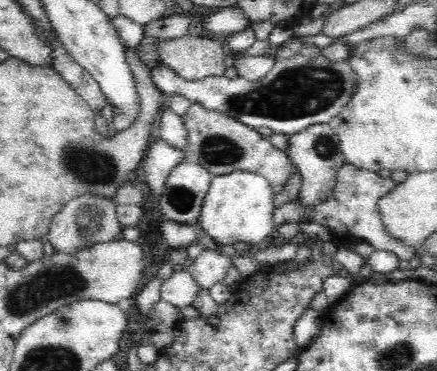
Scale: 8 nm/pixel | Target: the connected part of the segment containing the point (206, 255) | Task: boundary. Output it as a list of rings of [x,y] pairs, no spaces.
[[[204,249],[194,259],[188,271],[198,287],[210,289],[216,283],[224,281],[228,269],[232,267],[232,251],[228,249]]]

